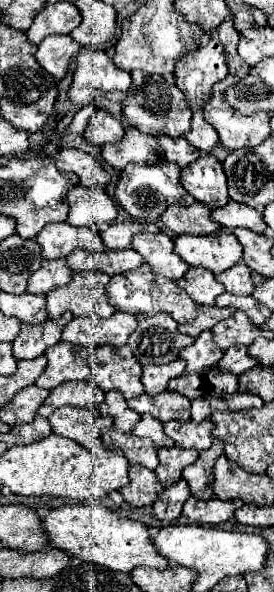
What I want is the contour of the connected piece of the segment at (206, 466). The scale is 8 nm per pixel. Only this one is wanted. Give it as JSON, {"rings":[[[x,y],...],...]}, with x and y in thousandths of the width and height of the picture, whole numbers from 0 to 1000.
{"rings":[[[785,743],[763,760],[741,760],[726,767],[712,784],[690,784],[668,794],[668,807],[682,811],[704,838],[741,841],[741,845],[748,841],[755,845],[777,841],[777,828],[770,828],[770,818],[777,818],[777,784],[785,784],[785,777],[807,767],[814,767],[814,747]]]}

